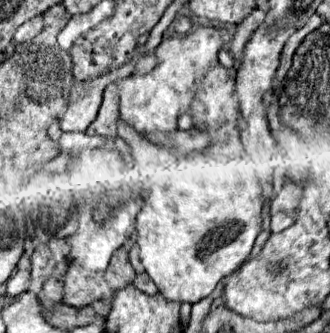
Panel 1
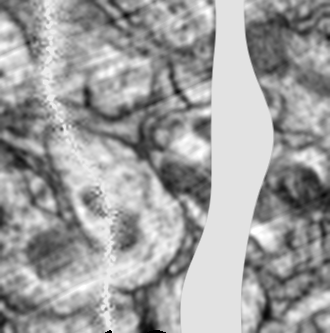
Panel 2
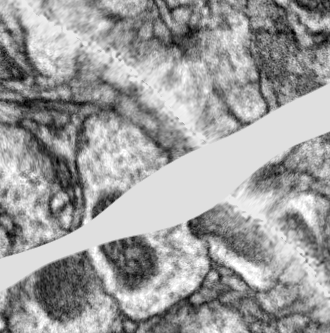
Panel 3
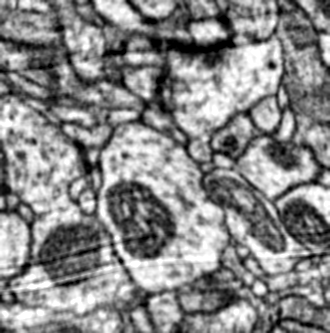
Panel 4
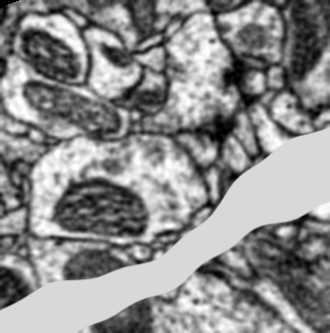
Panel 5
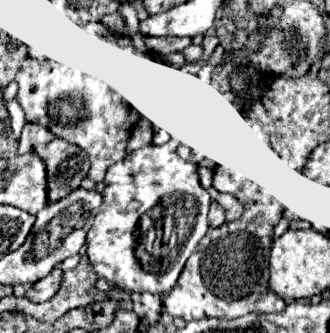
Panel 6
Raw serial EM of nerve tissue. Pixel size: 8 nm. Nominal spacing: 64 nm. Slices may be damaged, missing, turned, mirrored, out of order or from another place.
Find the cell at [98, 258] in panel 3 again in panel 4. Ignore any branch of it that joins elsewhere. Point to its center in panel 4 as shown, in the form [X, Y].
[165, 225]

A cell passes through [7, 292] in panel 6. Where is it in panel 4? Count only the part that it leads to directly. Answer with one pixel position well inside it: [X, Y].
[328, 127]

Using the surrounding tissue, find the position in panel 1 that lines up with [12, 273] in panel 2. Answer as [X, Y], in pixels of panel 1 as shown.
[313, 286]

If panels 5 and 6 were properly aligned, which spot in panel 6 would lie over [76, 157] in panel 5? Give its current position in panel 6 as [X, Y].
[106, 237]

